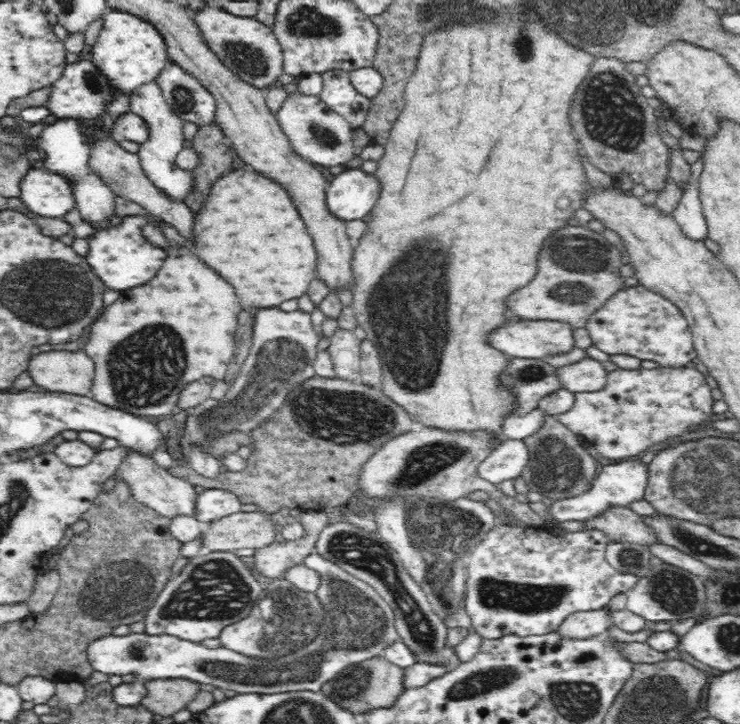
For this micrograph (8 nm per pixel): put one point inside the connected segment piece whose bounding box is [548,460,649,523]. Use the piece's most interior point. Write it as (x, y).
(617, 483)

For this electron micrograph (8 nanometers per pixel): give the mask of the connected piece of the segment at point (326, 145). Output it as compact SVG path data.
M291 93L280 110L275 112L275 118L285 137L289 139L293 152L314 164L338 166L338 164L346 164L355 156L351 125L341 114L322 103L319 96Z

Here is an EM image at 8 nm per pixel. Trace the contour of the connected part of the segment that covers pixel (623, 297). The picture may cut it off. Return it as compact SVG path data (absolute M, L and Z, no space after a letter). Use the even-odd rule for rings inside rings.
M640 284L619 290L600 310L591 314L585 328L594 346L605 354L628 354L640 360L654 360L660 367L690 365L697 358L693 335L681 310L663 295Z

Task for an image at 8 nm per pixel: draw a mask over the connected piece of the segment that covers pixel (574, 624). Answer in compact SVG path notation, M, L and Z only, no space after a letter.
M606 609L583 611L568 615L556 631L567 638L589 638L592 635L606 634L612 625L611 612Z

